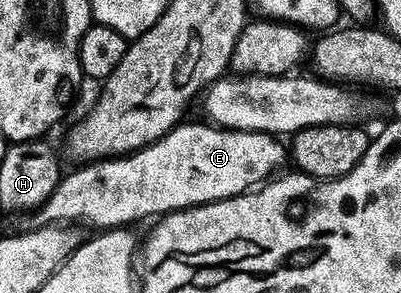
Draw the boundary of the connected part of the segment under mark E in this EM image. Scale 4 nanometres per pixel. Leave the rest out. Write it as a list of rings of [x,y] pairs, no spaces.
[[[203,121],[189,122],[182,122],[170,135],[164,135],[158,143],[153,143],[134,155],[81,165],[76,168],[78,171],[73,171],[70,175],[68,172],[55,189],[54,195],[36,212],[37,223],[81,225],[77,223],[85,222],[89,227],[97,227],[93,229],[125,229],[133,225],[129,223],[149,219],[152,215],[164,217],[173,215],[176,211],[188,211],[190,207],[202,207],[208,203],[250,194],[282,170],[280,167],[284,165],[285,157],[287,161],[286,148],[284,151],[274,136],[260,135],[254,131],[226,131],[224,127],[208,125]]]

